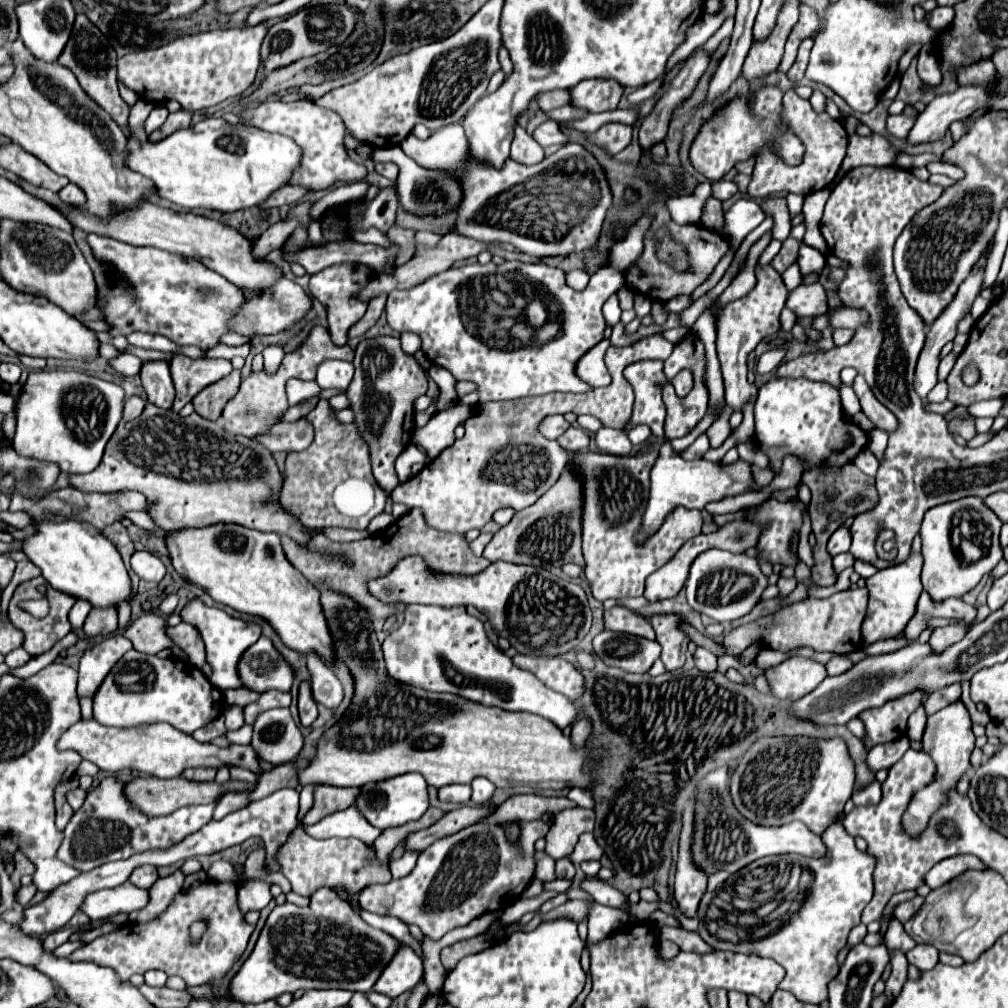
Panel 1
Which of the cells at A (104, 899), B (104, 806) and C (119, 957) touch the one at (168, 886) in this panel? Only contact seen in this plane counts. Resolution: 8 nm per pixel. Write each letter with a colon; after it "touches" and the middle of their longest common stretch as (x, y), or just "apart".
A: touches (141, 907)
B: apart
C: touches (157, 914)

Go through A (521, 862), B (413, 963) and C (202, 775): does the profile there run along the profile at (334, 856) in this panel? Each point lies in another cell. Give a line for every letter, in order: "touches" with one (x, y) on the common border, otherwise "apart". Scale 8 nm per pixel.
A: touches (375, 883)
B: apart
C: apart

